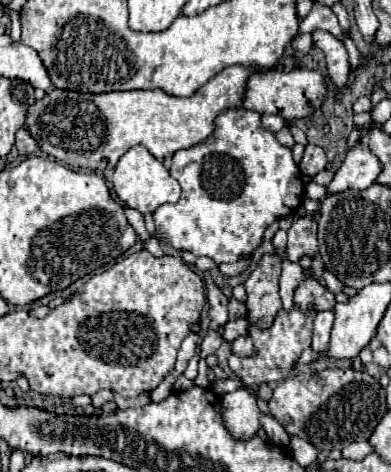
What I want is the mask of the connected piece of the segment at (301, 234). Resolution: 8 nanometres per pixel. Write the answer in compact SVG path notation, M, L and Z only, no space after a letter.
M307 214L297 218L297 222L289 228L287 258L291 262L299 262L303 256L309 256L309 258L319 256L317 222L319 222L317 214Z

